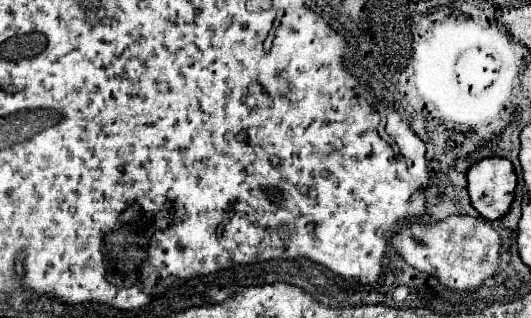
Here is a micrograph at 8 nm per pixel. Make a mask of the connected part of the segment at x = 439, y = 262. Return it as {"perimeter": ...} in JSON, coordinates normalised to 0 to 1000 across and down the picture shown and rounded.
{"perimeter":[[[846,676],[815,708],[782,701],[744,733],[736,758],[766,833],[827,871],[827,884],[846,909],[895,909],[928,877],[940,846],[944,752],[936,726],[917,695],[883,676]]]}

